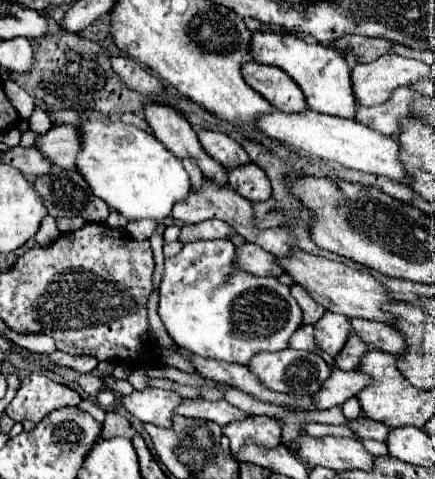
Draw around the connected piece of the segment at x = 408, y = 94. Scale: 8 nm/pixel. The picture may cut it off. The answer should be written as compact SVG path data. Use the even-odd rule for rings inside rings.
M397 87L385 103L377 107L359 107L355 121L375 127L375 131L381 131L381 135L395 137L399 135L399 119L411 115L411 103L415 97L417 93L413 89Z

